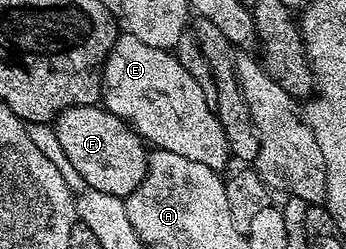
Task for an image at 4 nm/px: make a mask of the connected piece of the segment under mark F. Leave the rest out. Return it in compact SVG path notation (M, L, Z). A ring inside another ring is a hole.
M103 105L71 106L54 119L54 129L66 160L98 192L110 192L110 196L125 199L142 184L148 171L149 147L143 138L118 116L114 116Z

